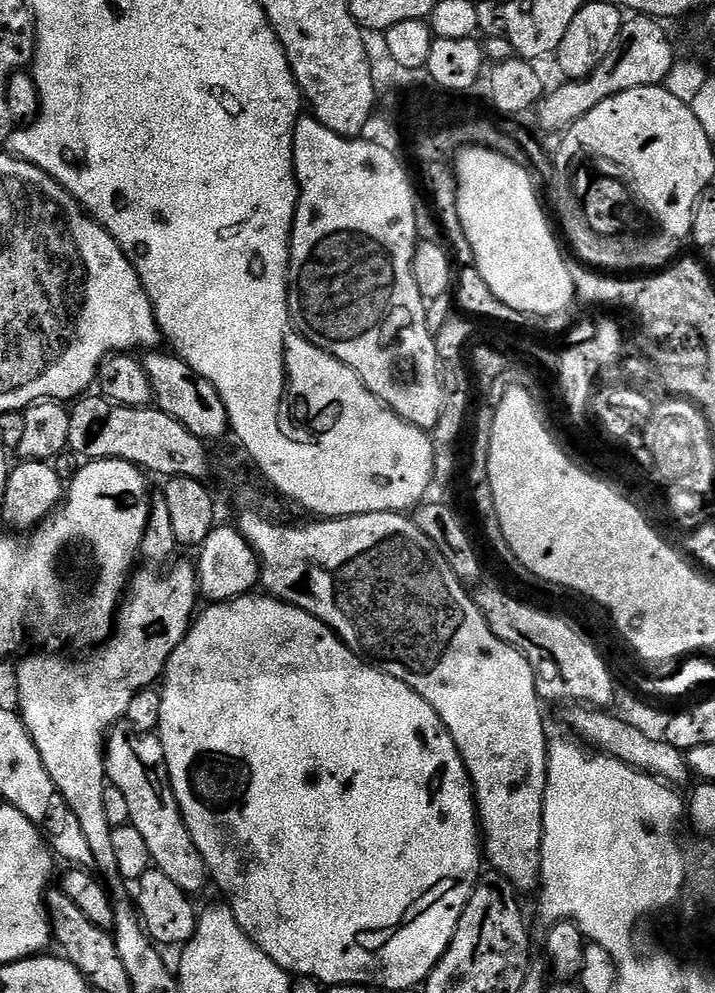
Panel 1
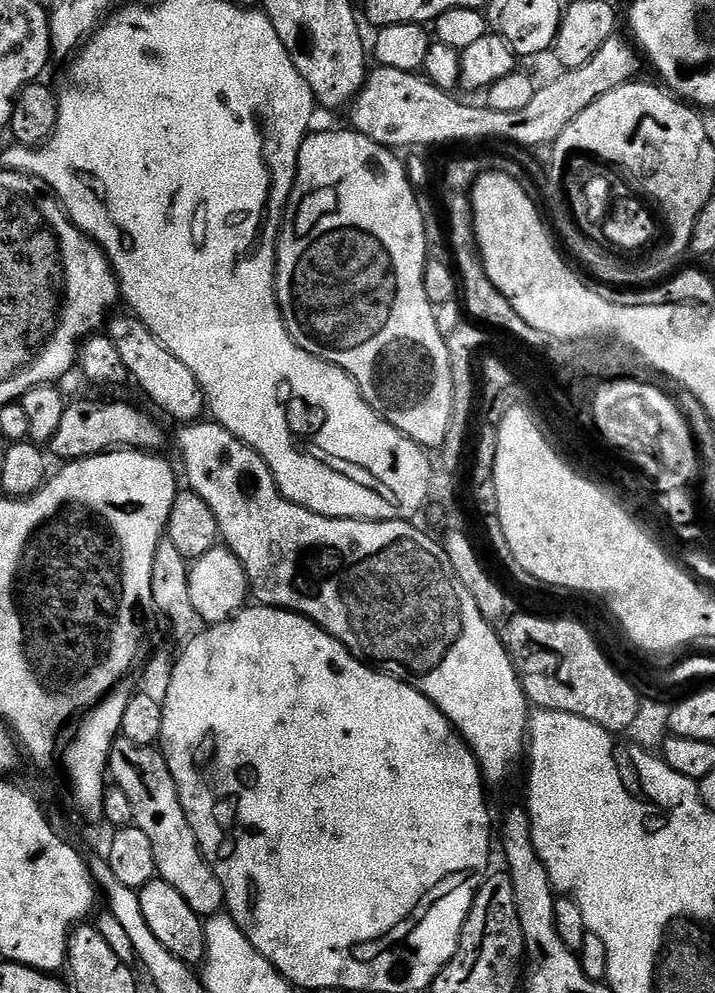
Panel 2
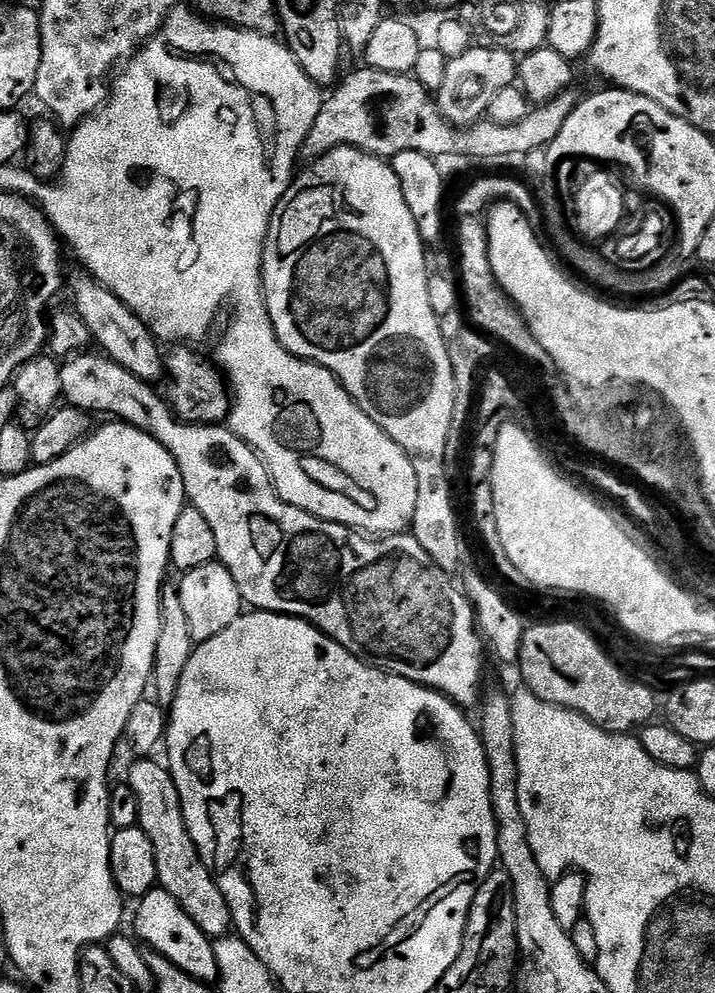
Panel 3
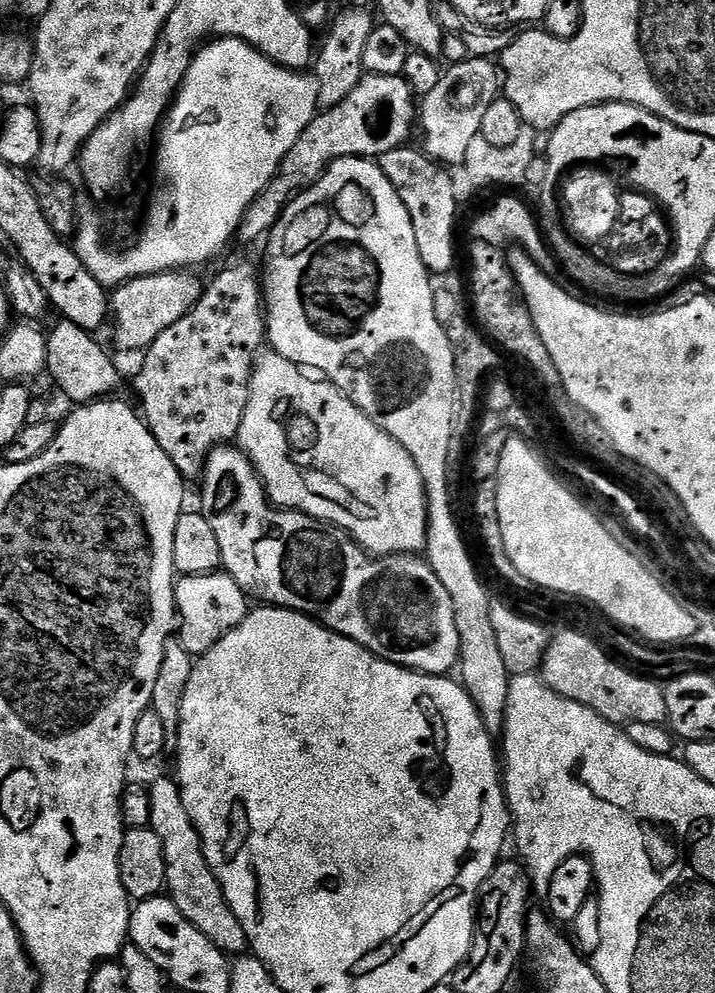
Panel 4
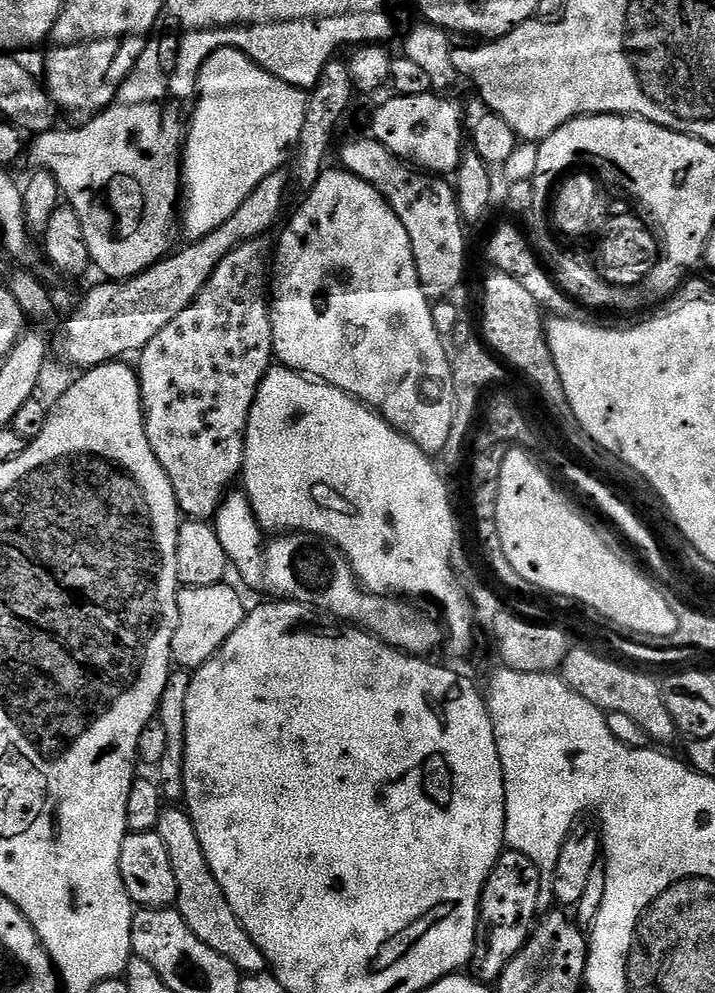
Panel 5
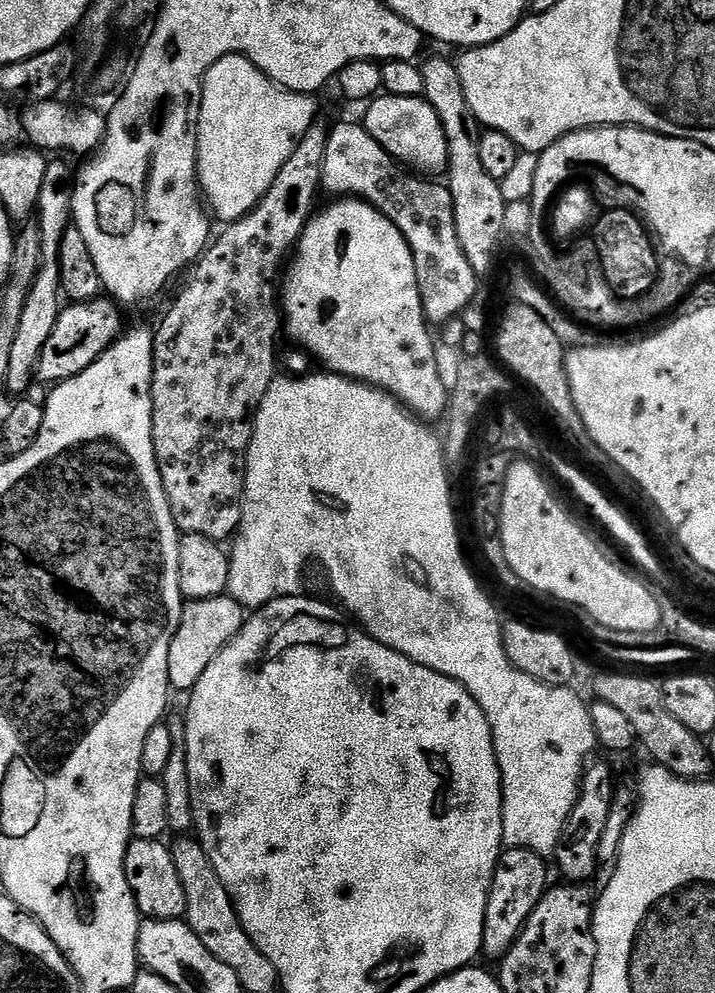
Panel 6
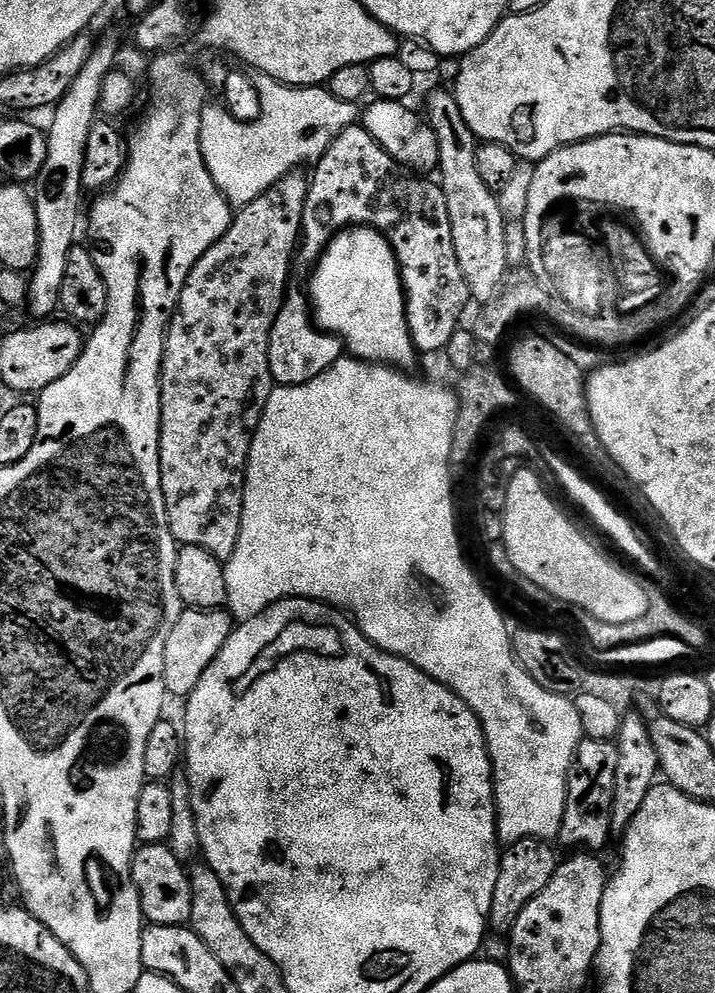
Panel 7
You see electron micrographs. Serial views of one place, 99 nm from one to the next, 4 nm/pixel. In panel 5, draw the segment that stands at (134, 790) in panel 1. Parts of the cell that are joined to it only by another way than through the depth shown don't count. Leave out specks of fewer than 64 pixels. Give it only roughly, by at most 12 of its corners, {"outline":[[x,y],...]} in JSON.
{"outline":[[180,806],[165,807],[180,917],[241,974],[264,955],[230,910]]}

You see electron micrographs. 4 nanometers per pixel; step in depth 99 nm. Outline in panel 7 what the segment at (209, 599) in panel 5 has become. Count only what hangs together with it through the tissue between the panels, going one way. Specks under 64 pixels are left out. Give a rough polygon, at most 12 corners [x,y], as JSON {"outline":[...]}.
{"outline":[[184,610],[166,638],[164,691],[187,698],[234,620]]}

